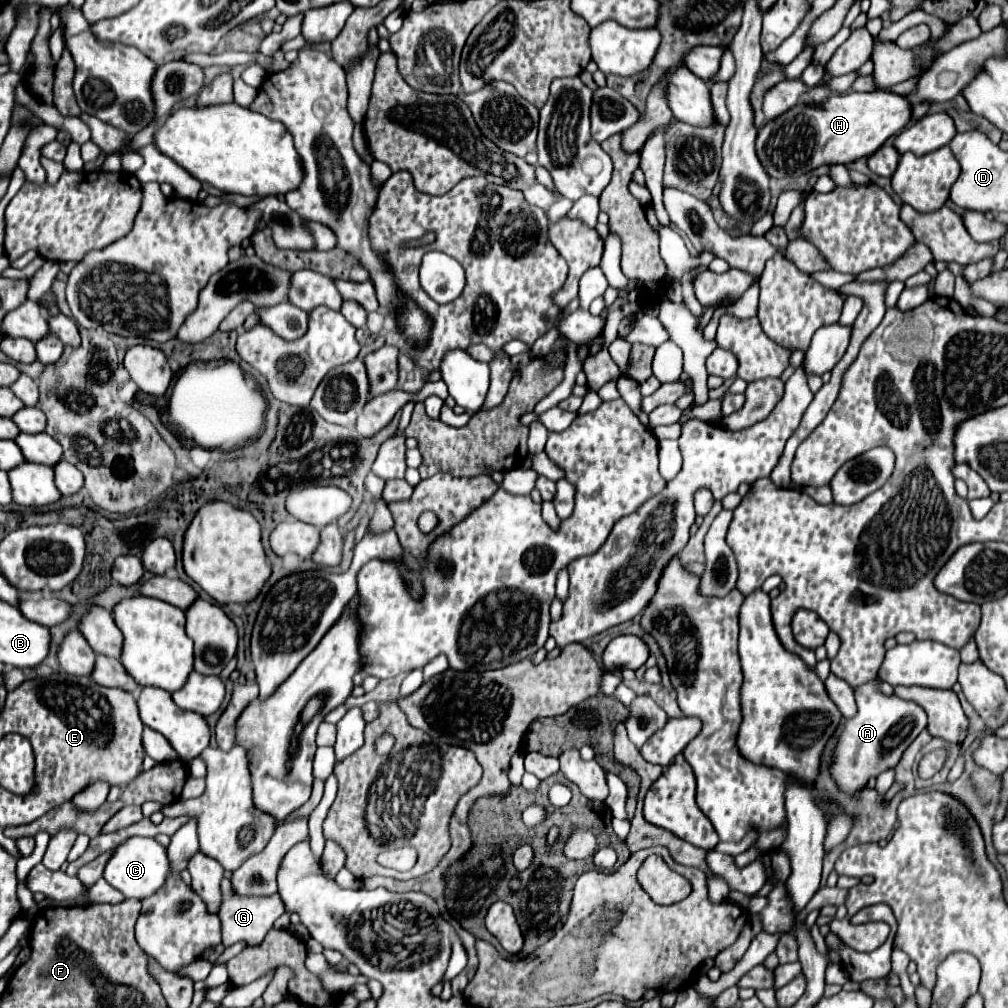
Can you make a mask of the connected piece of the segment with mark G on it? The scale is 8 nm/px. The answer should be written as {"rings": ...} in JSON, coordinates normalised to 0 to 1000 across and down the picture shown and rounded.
{"rings":[[[227,872],[219,874],[219,884],[221,884],[221,898],[219,898],[217,910],[219,910],[219,936],[221,936],[221,939],[233,938],[237,934],[241,934],[243,939],[259,938],[259,932],[263,932],[263,926],[267,926],[271,916],[283,906],[281,894],[277,892],[275,886],[269,890],[235,890],[229,884]]]}

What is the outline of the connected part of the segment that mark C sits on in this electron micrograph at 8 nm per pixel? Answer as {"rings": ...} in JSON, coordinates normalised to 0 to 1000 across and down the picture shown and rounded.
{"rings":[[[128,830],[124,832],[108,850],[108,856],[104,858],[102,864],[102,872],[114,880],[116,884],[120,884],[126,892],[144,892],[148,888],[152,888],[166,872],[168,868],[168,852],[166,852],[166,842],[162,838],[158,838],[154,832],[150,830]]]}

